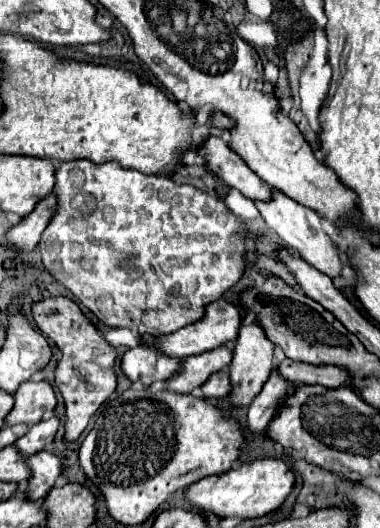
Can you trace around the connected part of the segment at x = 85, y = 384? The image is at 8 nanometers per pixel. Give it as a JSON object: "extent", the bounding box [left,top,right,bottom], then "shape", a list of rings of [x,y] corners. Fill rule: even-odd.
{"extent":[33,298,117,440],"shape":[[[47,298],[33,304],[33,318],[37,322],[37,328],[51,342],[55,342],[63,354],[55,370],[55,382],[59,384],[67,408],[65,438],[77,440],[79,434],[85,430],[89,418],[117,388],[117,350],[105,340],[103,332],[97,330],[97,326],[93,326],[93,322],[69,298]]]}

